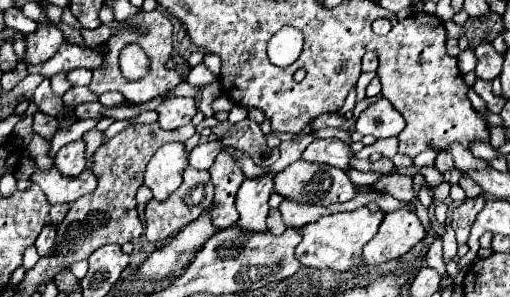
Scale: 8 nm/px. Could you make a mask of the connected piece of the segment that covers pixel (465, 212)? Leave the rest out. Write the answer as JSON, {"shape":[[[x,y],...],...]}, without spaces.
{"shape":[[[480,194],[478,198],[466,198],[452,214],[452,226],[456,230],[456,240],[458,244],[466,244],[468,242],[468,234],[470,234],[470,226],[478,214],[478,210],[484,206],[484,194]]]}

